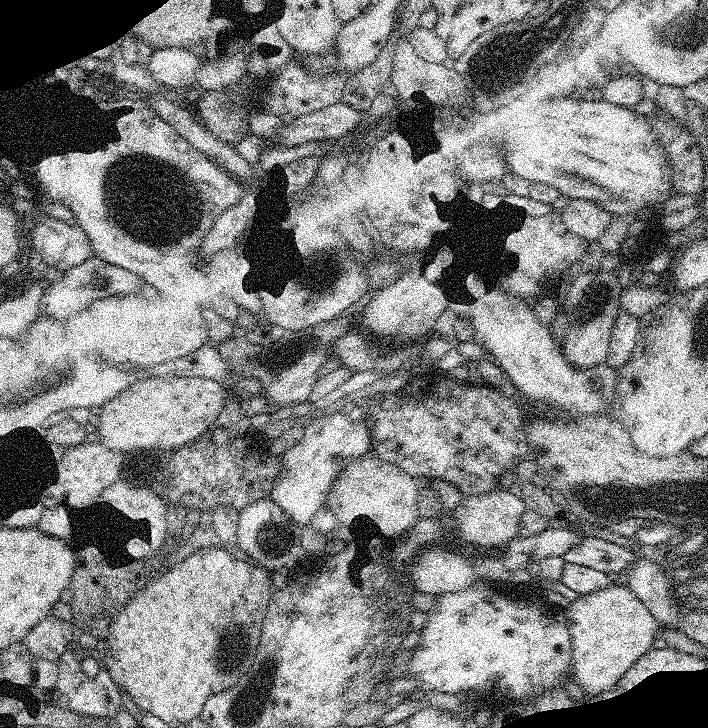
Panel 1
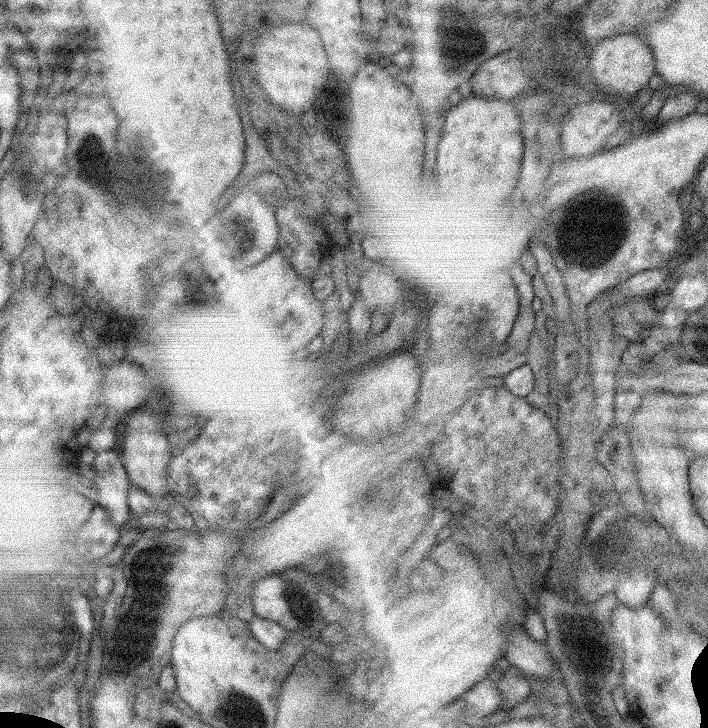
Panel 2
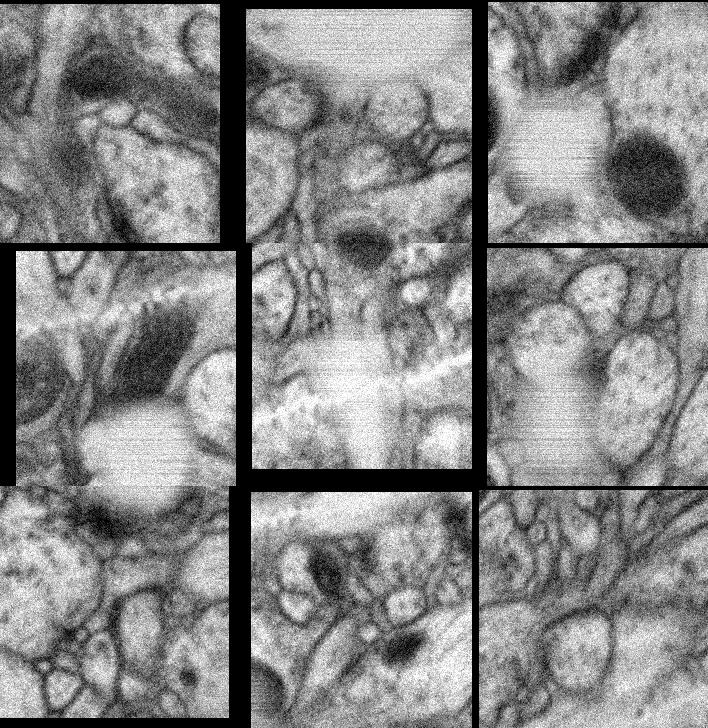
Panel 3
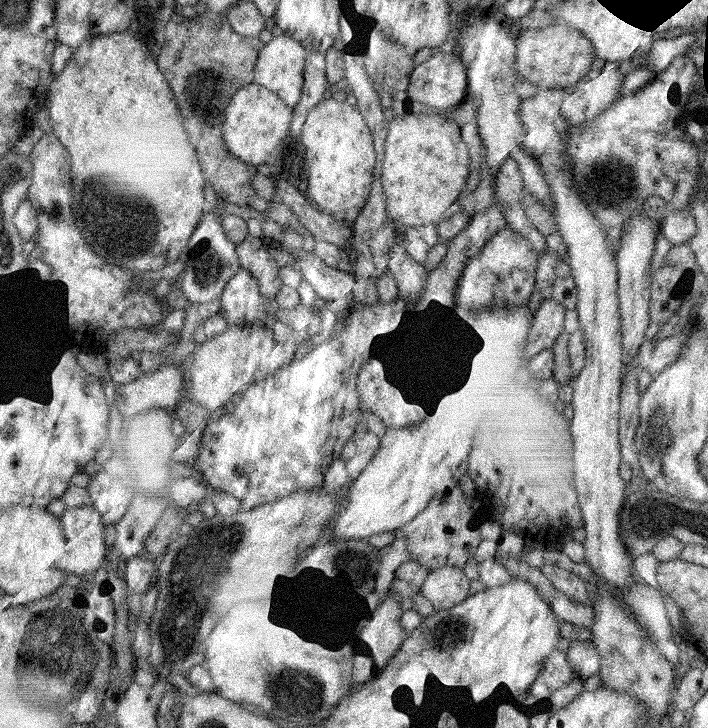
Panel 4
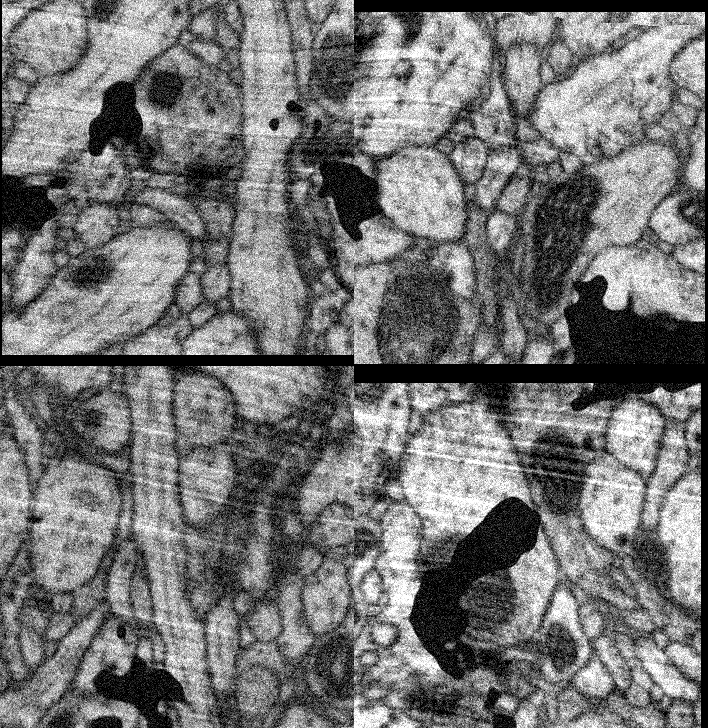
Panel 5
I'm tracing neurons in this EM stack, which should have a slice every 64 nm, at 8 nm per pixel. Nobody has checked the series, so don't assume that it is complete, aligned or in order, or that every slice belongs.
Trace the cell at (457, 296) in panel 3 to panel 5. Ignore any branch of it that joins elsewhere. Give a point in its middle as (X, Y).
(326, 599)

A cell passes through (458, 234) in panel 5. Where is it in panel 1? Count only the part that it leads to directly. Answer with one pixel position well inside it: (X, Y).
(611, 626)

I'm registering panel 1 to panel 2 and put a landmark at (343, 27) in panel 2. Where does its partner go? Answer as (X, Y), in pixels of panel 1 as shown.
(80, 475)

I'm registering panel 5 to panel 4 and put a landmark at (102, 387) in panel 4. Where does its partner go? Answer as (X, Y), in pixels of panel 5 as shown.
(484, 18)

